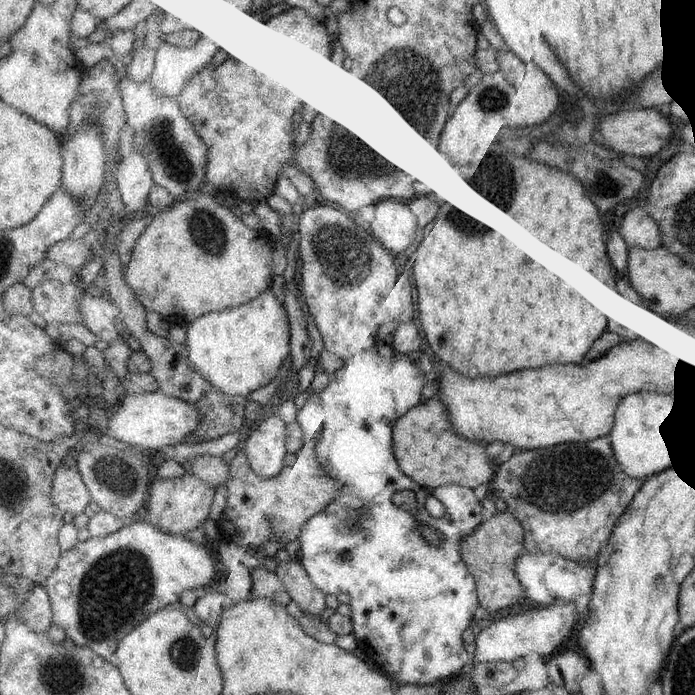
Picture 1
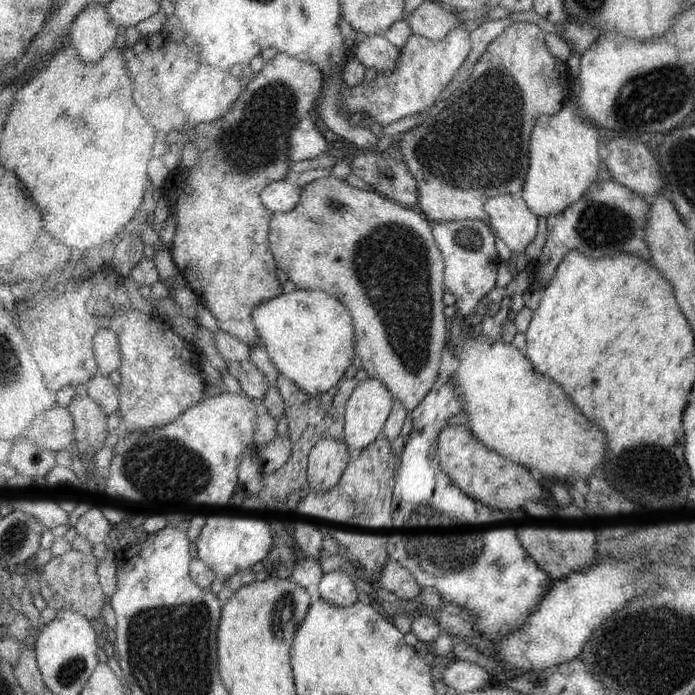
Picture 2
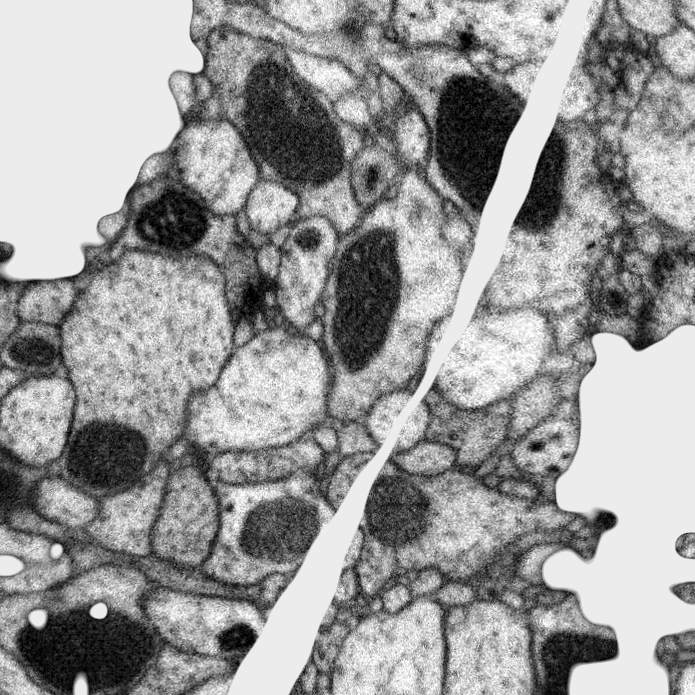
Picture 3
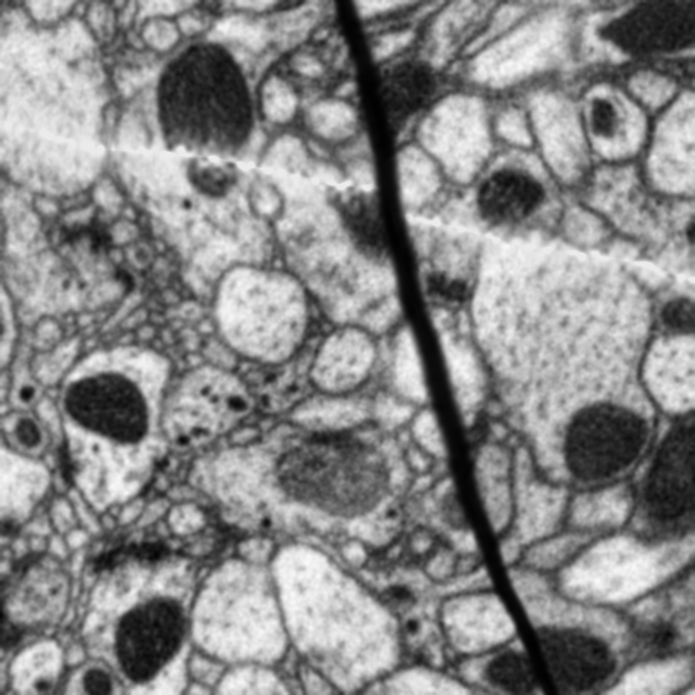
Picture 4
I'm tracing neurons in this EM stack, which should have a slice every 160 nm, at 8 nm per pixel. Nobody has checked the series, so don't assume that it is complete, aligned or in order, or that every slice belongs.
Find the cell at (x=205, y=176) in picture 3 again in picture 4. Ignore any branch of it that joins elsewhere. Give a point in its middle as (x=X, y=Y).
(x=458, y=130)

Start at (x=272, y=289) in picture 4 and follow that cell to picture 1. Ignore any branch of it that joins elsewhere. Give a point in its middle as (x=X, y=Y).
(x=239, y=350)

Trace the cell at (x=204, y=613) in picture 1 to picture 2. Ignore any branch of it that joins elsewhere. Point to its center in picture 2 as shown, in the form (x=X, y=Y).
(x=337, y=588)

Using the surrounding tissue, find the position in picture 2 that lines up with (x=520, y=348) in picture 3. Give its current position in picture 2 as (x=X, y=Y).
(x=264, y=334)

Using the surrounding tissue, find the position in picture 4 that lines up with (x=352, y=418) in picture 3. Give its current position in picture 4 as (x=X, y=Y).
(x=395, y=370)

